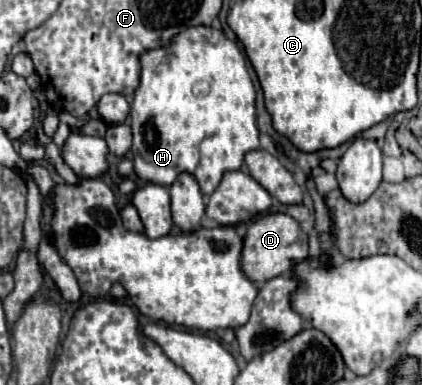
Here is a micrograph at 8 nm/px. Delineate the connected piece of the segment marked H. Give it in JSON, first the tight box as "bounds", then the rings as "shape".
{"bounds":[130,26,259,196],"shape":[[[193,26],[177,34],[167,48],[147,50],[141,56],[141,84],[130,105],[133,130],[133,166],[141,180],[171,186],[181,172],[189,172],[205,196],[213,194],[225,172],[243,168],[245,154],[259,148],[259,128],[255,122],[255,90],[245,70],[245,58],[235,42],[221,30]]]}

